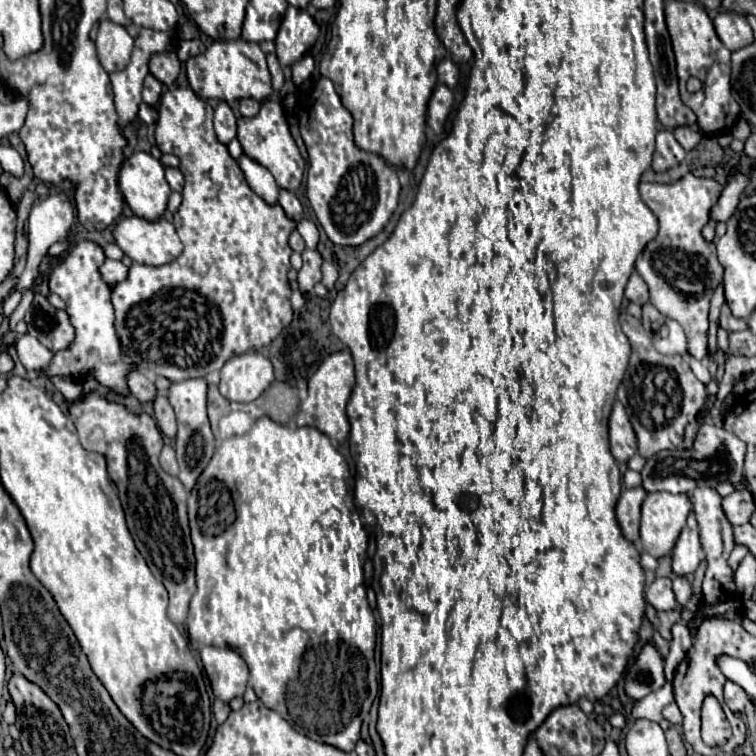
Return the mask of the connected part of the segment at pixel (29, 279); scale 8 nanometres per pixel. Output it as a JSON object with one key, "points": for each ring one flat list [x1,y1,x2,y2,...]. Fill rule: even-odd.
{"points":[[63,193,52,194,32,208,30,220,28,220,28,240,30,240,30,246,28,246,28,262,26,262,26,268,24,268,22,276,18,278,18,284,16,284,14,292,12,292,12,294,4,300,4,304,2,304,2,314,4,314,4,318,10,318,12,312,18,308,24,290,28,290,28,288,34,284,36,276,38,276,40,262,42,262,44,254,48,252,48,248,50,248,54,242,62,240,62,238,68,234,68,230,70,230,74,218,76,218,74,204,72,204,72,200]]}

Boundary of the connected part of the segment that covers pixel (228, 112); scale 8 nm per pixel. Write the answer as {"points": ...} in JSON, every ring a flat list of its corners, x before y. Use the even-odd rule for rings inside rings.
{"points":[[220,100,216,106,216,114,214,114,214,130,218,134,218,138,228,144,234,136,236,136,236,116,232,112,232,108]]}

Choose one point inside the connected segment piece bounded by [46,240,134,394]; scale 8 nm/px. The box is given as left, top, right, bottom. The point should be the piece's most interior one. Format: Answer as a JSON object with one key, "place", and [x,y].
{"place":[96,351]}

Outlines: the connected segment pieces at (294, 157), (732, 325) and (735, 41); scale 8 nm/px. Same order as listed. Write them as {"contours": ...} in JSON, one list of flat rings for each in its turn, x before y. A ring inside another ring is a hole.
{"contours":[[[264,100,258,116,254,116,250,120,240,118,238,120,238,140,244,148,244,154,248,154,250,158,254,158,262,166,266,166,272,172,272,176,276,178,280,188,286,188,290,192,298,190,298,186,302,184,306,162,304,162,298,146,290,134,290,128,288,128,288,122,284,118,280,102]],[[724,302,722,308,720,308,720,326,722,326,726,332,746,330,746,328,748,328,746,320,744,320,744,318,736,318,736,316,730,312,730,308,728,308,726,302]],[[720,12,714,18,714,26,716,26,716,34,718,38,724,42,724,46,734,52,740,50,744,46,750,46,754,42,754,34,752,28,746,20,746,16,736,14,736,12]]]}

